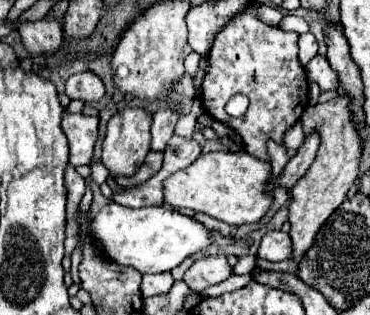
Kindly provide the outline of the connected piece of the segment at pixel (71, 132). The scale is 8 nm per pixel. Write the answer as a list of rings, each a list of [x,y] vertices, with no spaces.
[[[64,112],[62,114],[62,130],[68,138],[70,164],[72,166],[90,164],[94,146],[98,140],[98,116]]]

